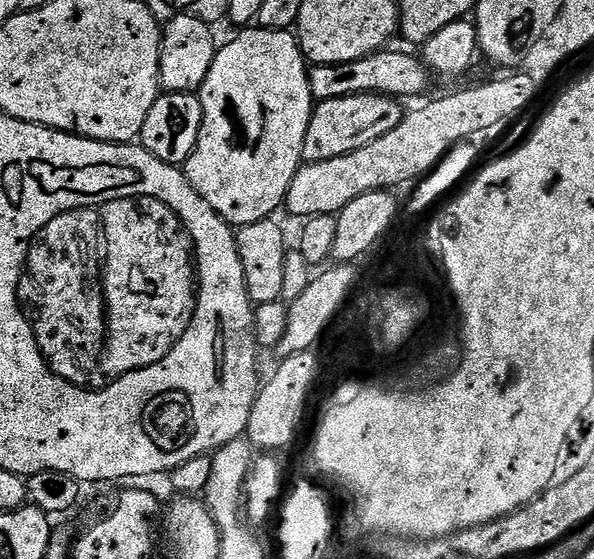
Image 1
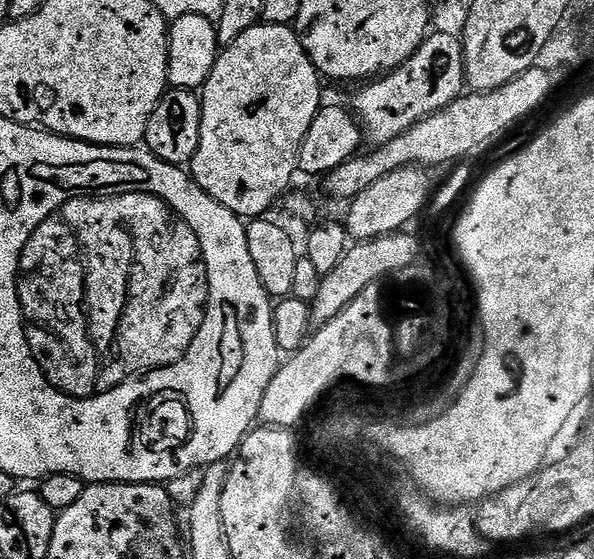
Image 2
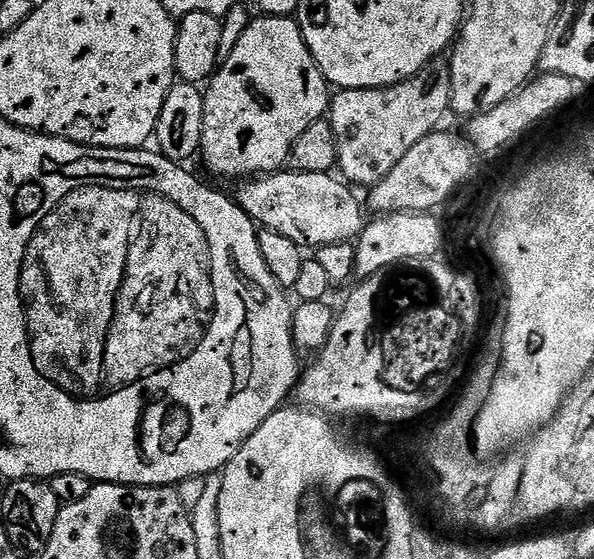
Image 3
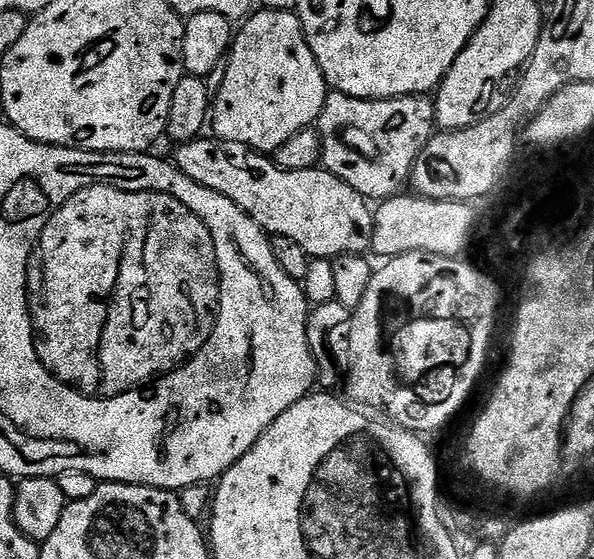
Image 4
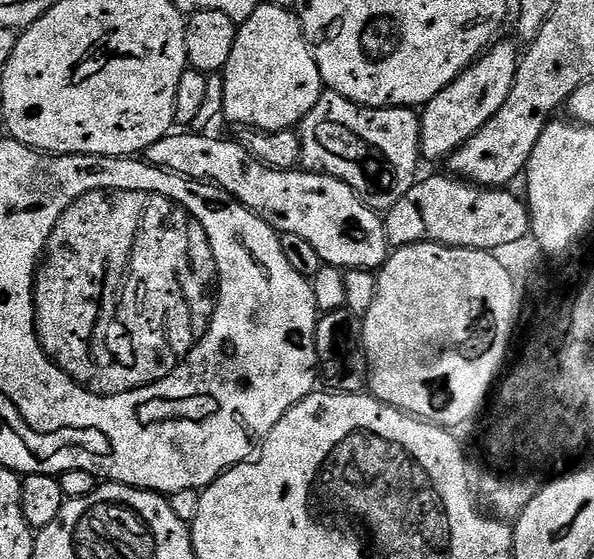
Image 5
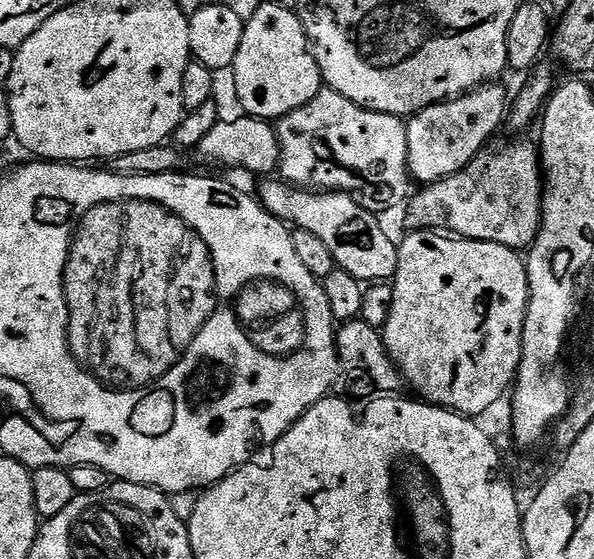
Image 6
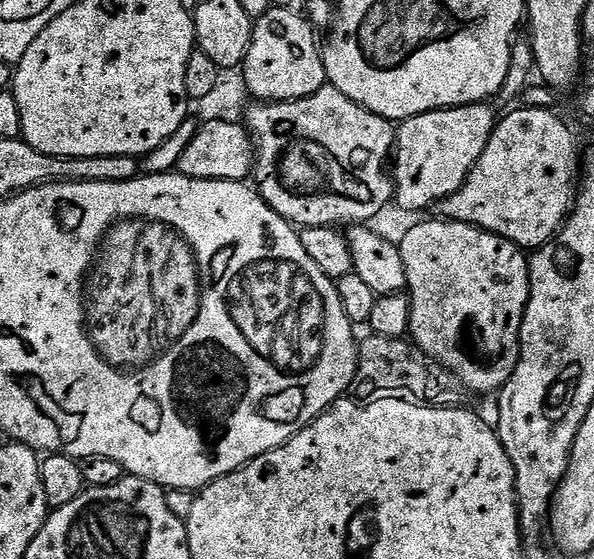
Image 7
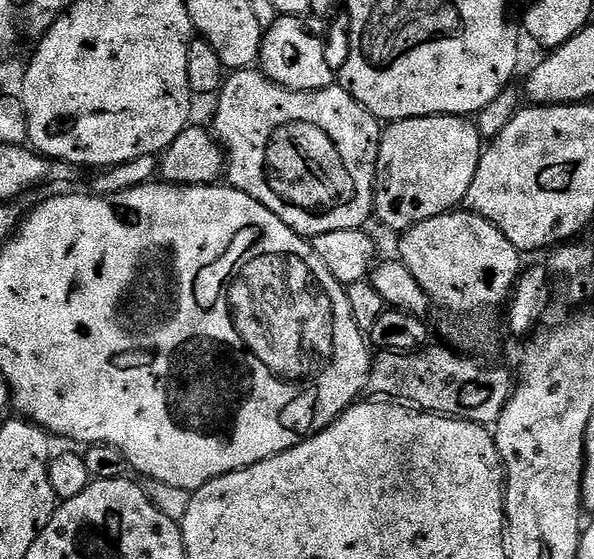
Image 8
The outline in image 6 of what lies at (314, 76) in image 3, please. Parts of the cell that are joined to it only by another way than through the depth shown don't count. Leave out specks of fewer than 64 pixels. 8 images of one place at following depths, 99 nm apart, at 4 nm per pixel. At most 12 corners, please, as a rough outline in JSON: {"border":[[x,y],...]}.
{"border":[[261,3],[230,69],[245,113],[275,122],[321,90],[291,7]]}

